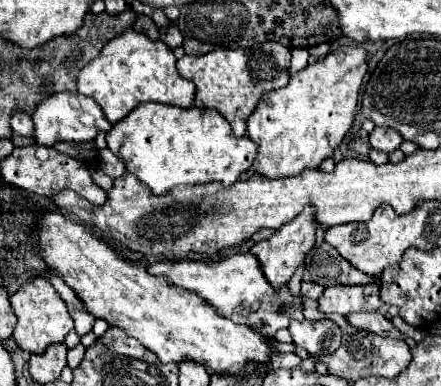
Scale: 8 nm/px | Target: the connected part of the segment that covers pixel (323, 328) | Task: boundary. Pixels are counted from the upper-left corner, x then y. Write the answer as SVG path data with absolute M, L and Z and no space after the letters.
M325 319L325 321L293 321L289 325L289 331L293 335L295 345L303 347L309 353L315 355L329 355L333 353L341 343L341 329L337 323Z

